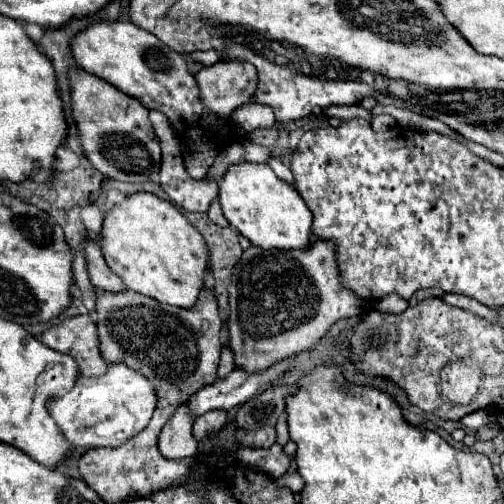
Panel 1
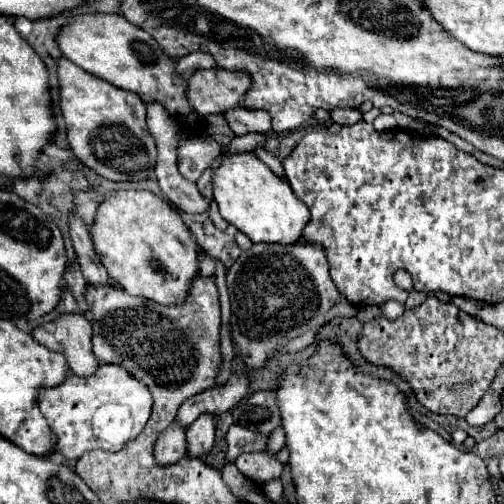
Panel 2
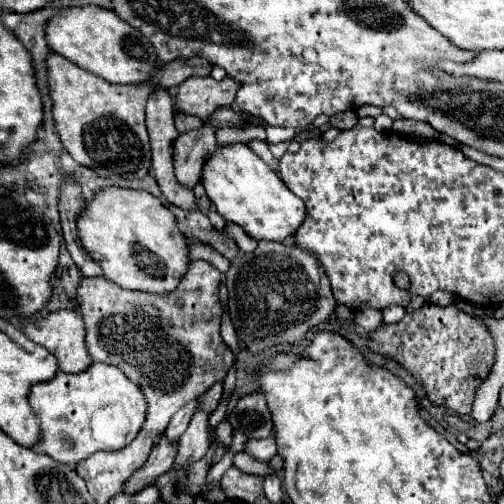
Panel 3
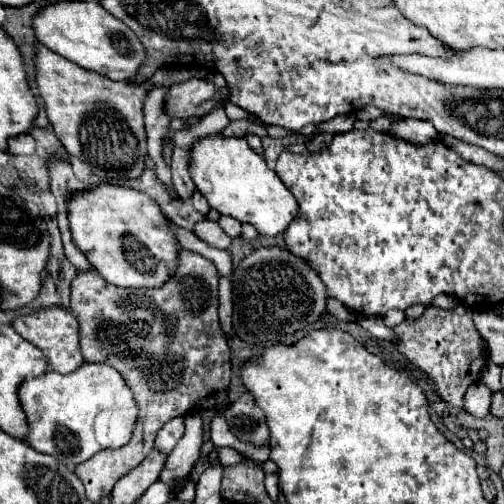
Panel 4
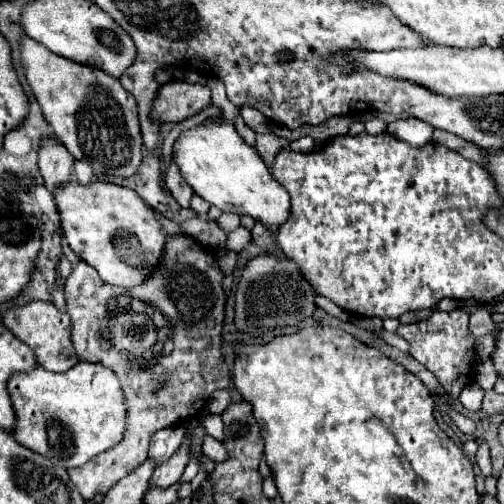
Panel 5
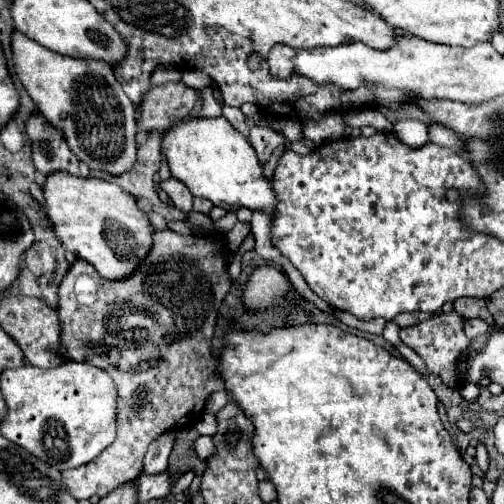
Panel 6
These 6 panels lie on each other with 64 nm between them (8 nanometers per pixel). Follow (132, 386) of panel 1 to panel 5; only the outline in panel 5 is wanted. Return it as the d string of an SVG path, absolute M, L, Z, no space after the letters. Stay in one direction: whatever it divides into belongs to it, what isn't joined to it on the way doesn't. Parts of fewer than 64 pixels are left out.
M78 362L68 372L48 372L38 366L32 372L14 374L8 380L8 392L16 412L12 438L66 470L86 464L122 440L126 418L122 388L116 374L102 364Z

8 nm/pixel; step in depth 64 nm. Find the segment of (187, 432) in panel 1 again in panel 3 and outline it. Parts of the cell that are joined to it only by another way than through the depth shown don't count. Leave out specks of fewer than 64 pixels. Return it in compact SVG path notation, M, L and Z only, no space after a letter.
M160 438L154 444L148 460L144 462L144 468L140 468L140 472L136 472L136 476L132 476L132 480L126 480L124 492L132 496L132 494L140 492L142 488L146 488L148 484L152 484L154 480L158 480L160 474L168 472L168 468L174 462L174 456L176 456L176 444Z

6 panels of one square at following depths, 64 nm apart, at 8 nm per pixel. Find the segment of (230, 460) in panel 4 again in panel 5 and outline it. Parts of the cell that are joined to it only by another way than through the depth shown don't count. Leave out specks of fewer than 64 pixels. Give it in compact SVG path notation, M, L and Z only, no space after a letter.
M204 436L204 440L202 440L202 454L206 458L214 460L214 462L226 460L226 456L224 456L226 448L222 448L222 444L216 438L212 438L212 436Z

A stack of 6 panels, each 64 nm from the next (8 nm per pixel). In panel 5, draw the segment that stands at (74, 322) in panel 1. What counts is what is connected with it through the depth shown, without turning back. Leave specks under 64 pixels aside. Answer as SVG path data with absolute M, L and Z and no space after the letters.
M34 300L22 306L12 306L2 312L2 324L26 346L30 346L32 352L36 352L36 360L42 368L52 372L64 372L78 362L74 348L70 344L70 318L66 312L56 310L52 302Z

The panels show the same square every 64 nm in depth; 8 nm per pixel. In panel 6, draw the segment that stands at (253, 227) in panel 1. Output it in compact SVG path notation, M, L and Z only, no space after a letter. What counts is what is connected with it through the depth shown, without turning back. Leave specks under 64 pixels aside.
M184 118L174 122L160 142L162 160L168 162L172 178L186 184L198 196L210 200L214 206L236 210L246 206L250 210L266 210L274 214L276 196L270 182L262 176L262 166L254 148L226 118Z

